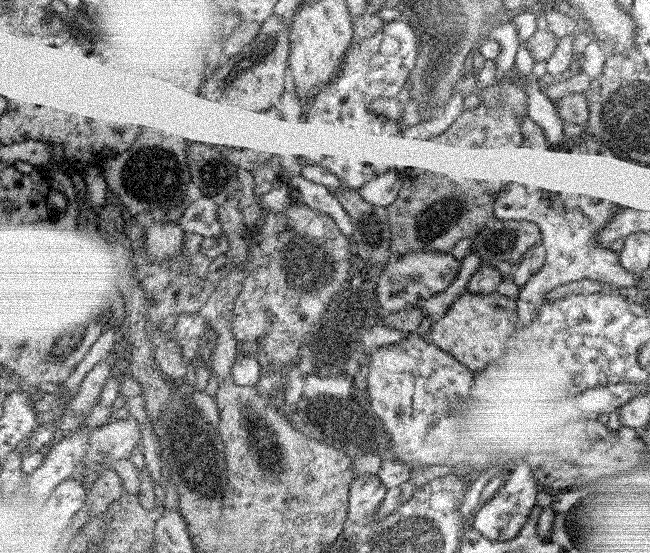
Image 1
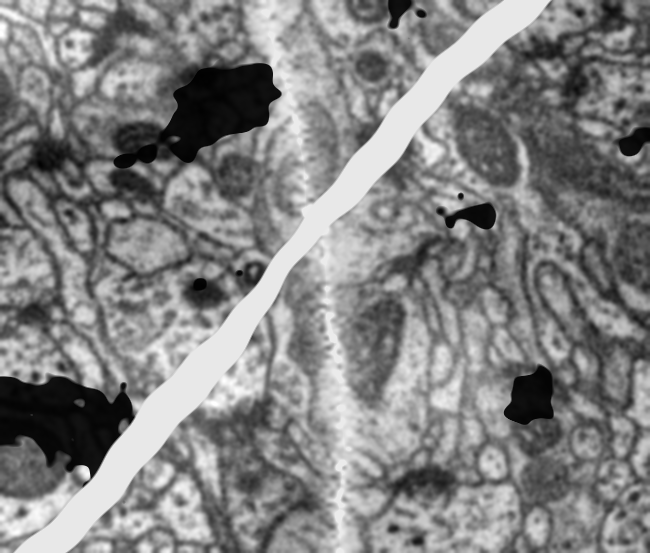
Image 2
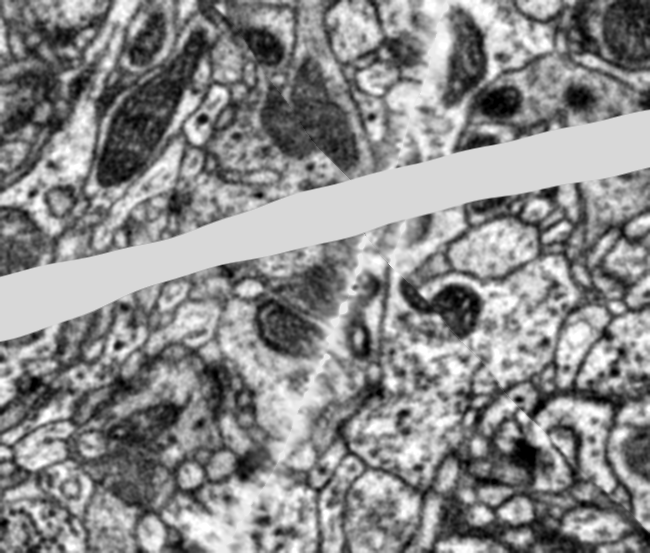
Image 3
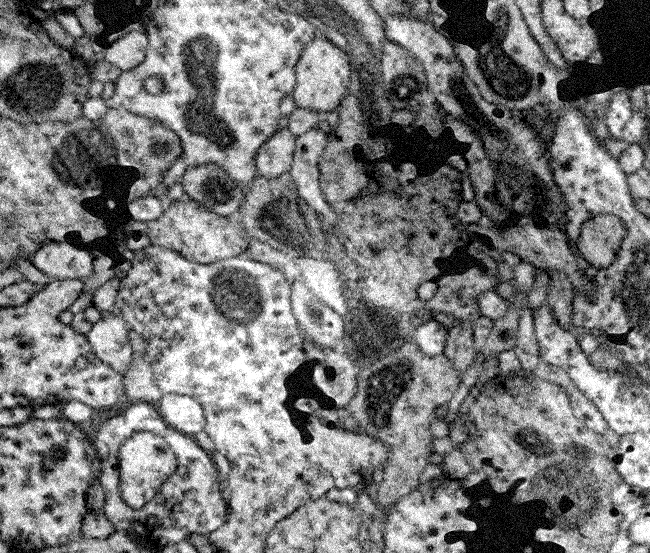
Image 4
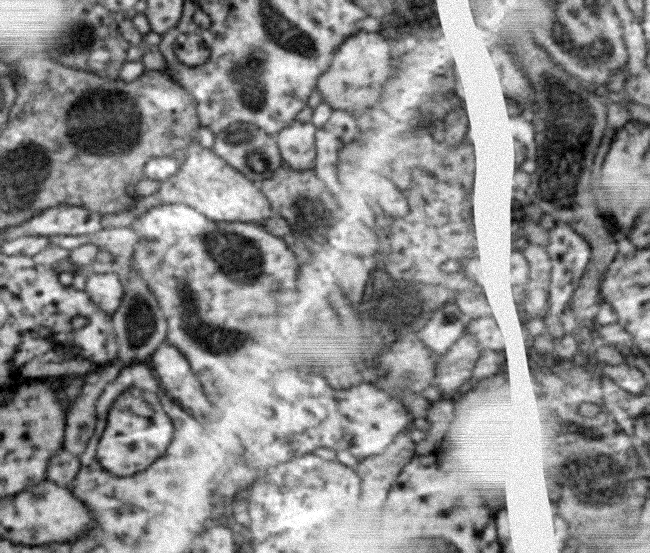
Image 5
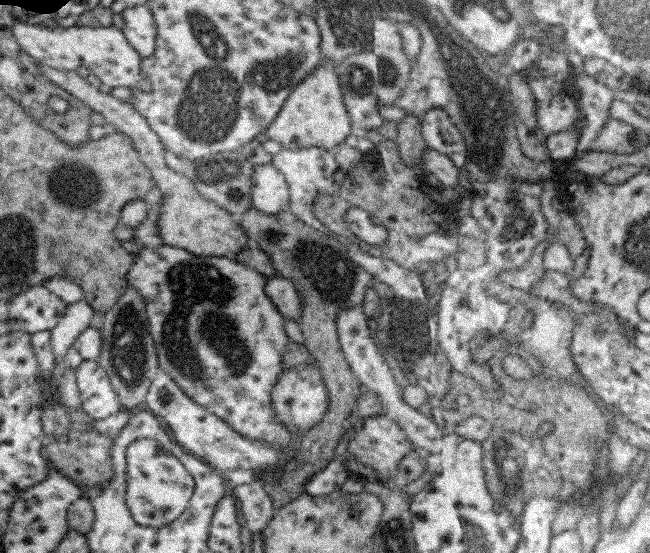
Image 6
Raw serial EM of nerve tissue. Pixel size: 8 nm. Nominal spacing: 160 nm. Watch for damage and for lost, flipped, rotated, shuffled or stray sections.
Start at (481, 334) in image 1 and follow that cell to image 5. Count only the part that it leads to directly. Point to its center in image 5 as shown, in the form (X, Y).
(206, 182)

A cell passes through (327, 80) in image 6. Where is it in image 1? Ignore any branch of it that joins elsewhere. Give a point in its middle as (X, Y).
(320, 35)

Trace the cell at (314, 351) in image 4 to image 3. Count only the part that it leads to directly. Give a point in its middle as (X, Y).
(346, 380)

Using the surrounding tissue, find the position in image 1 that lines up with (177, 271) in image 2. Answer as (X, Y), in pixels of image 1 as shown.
(442, 344)

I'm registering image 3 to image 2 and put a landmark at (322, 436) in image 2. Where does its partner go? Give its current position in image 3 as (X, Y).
(342, 407)

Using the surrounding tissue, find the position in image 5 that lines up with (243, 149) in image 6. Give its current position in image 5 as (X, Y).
(278, 115)

